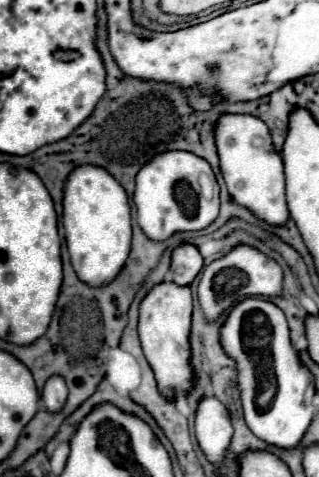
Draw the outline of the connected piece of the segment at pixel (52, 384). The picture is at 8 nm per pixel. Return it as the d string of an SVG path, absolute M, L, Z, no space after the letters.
M50 377L42 391L44 409L50 413L58 413L64 407L66 399L68 399L68 387L62 381L62 377Z

